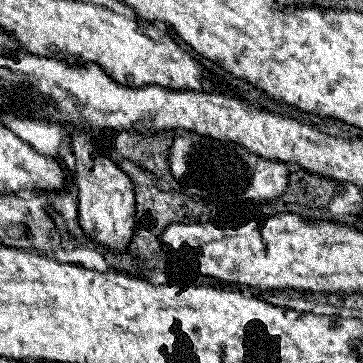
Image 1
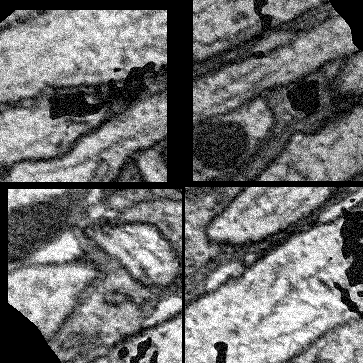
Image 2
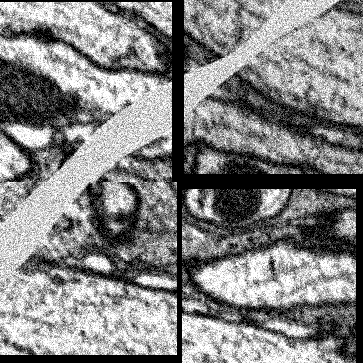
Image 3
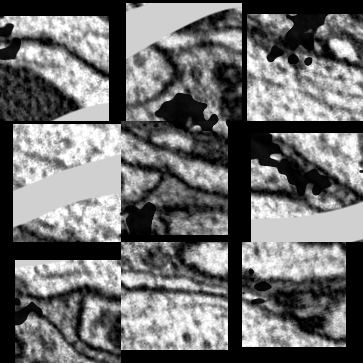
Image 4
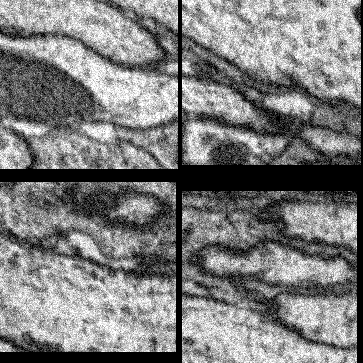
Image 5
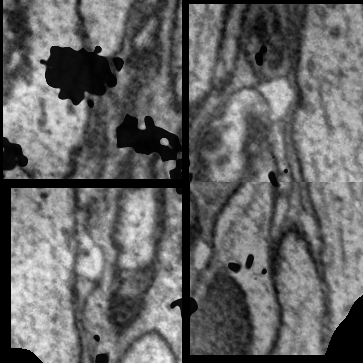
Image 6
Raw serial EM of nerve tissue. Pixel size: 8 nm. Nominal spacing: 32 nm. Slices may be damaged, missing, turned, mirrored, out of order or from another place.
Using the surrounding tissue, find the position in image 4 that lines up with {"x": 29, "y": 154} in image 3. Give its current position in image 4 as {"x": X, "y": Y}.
{"x": 176, "y": 60}

